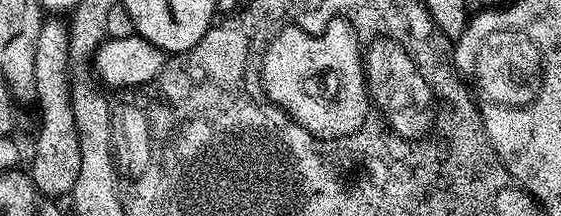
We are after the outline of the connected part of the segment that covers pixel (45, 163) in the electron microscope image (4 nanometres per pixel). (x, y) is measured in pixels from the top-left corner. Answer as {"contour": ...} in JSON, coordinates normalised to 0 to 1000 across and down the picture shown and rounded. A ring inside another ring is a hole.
{"contour":[[[80,93],[61,255],[61,384],[64,449],[71,468],[73,588],[71,620],[64,634],[53,815],[68,894],[91,921],[123,907],[144,792],[143,648],[128,509],[130,398],[121,394],[121,282],[125,287],[119,111],[112,93]]]}

